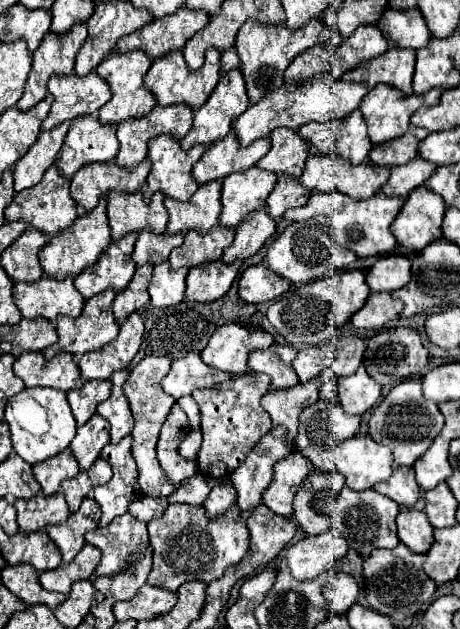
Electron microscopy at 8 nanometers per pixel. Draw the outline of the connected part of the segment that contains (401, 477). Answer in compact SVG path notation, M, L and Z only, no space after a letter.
M401 466L395 468L391 478L377 484L375 490L389 496L391 500L395 500L401 508L413 508L417 498L419 498L419 492L421 492L419 484L417 484L417 480L413 476L411 466L409 468L401 468Z

